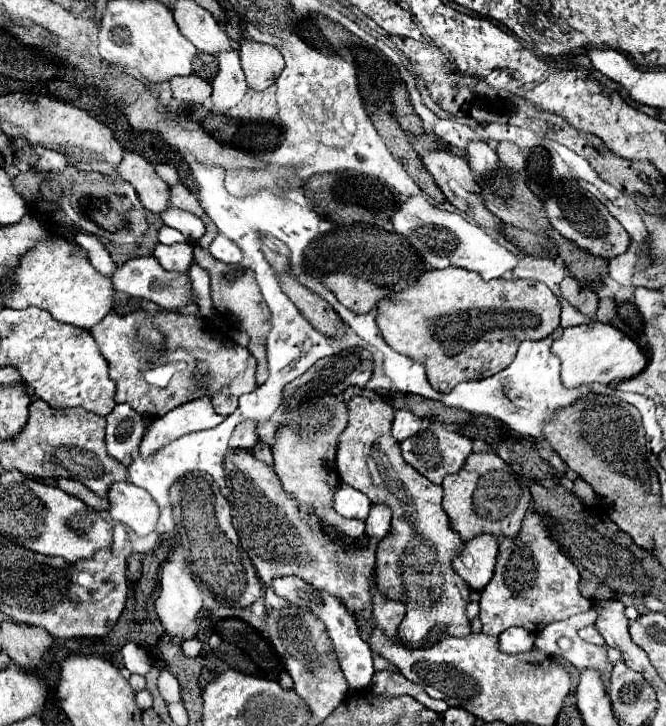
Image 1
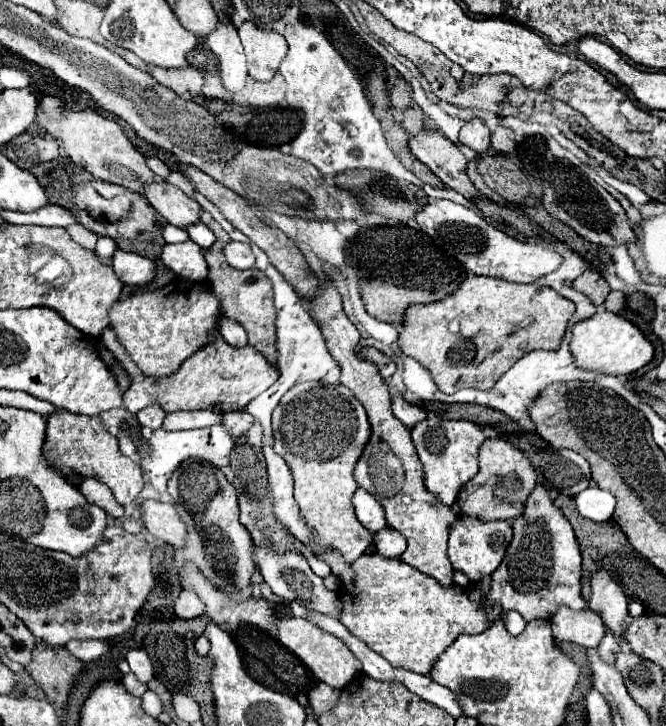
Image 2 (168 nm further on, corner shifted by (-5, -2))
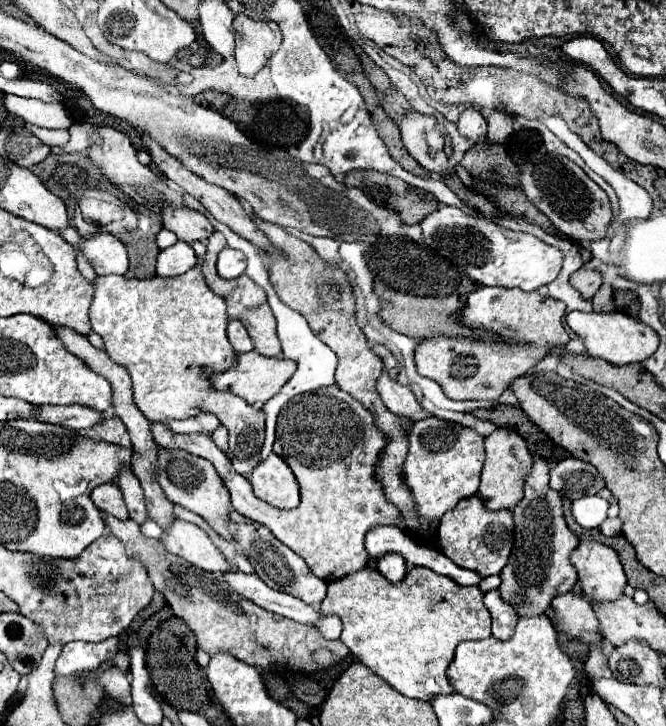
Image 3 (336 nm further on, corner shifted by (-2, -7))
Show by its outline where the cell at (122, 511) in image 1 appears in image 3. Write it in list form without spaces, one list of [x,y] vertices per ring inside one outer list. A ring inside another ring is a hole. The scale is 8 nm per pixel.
[[[175,520],[169,530],[165,530],[165,536],[161,538],[167,550],[173,554],[185,558],[193,566],[199,566],[201,570],[223,574],[229,570],[229,564],[225,556],[219,552],[219,548],[211,542],[211,538],[195,524]]]

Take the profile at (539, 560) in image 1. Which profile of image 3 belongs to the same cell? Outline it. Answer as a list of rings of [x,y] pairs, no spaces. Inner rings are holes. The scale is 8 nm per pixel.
[[[535,458],[531,472],[525,478],[525,496],[513,510],[515,518],[515,546],[509,556],[509,564],[501,570],[499,592],[505,602],[523,592],[529,602],[515,606],[519,616],[539,616],[549,608],[553,596],[571,590],[577,582],[577,570],[571,564],[571,552],[577,548],[579,538],[567,528],[563,518],[563,500],[557,490],[549,486],[549,464],[543,458]]]

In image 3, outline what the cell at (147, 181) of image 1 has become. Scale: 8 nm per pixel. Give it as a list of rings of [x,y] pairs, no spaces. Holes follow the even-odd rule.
[[[163,208],[163,228],[175,232],[175,236],[187,244],[195,240],[207,240],[213,234],[213,226],[209,220],[191,210],[191,208]]]

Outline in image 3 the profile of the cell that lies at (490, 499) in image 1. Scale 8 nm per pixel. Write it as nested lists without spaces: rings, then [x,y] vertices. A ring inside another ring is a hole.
[[[497,428],[491,436],[485,438],[485,454],[487,458],[481,472],[479,496],[485,500],[485,506],[491,510],[499,510],[499,508],[513,510],[523,498],[523,482],[533,464],[527,442],[515,430]]]

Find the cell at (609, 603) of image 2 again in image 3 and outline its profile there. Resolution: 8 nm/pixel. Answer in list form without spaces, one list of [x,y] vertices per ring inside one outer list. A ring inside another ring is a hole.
[[[585,538],[573,550],[571,562],[579,574],[579,584],[587,598],[605,602],[617,600],[623,594],[627,578],[613,548]]]

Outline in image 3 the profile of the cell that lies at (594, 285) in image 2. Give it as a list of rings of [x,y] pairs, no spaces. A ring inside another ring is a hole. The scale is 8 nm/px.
[[[579,268],[577,272],[573,272],[573,274],[571,274],[569,282],[571,282],[571,286],[573,286],[575,290],[579,290],[579,292],[581,292],[581,296],[583,296],[583,298],[591,300],[591,298],[593,298],[593,294],[597,292],[597,288],[601,286],[601,274],[599,274],[597,270]]]

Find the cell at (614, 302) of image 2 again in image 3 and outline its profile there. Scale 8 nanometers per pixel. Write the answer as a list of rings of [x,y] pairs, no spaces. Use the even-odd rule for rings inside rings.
[[[601,284],[601,288],[595,292],[595,298],[591,302],[595,312],[605,312],[605,308],[613,302],[613,288],[609,284]]]

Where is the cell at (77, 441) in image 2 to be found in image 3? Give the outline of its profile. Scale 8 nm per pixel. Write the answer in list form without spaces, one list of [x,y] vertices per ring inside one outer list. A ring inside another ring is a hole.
[[[125,468],[125,470],[119,474],[119,478],[117,478],[115,484],[117,484],[117,486],[121,488],[121,492],[123,492],[123,498],[125,498],[127,510],[129,510],[129,516],[131,516],[135,522],[143,524],[143,522],[149,518],[149,514],[147,514],[147,508],[145,508],[143,488],[141,488],[139,480],[135,478],[135,474],[131,472],[131,468]]]

